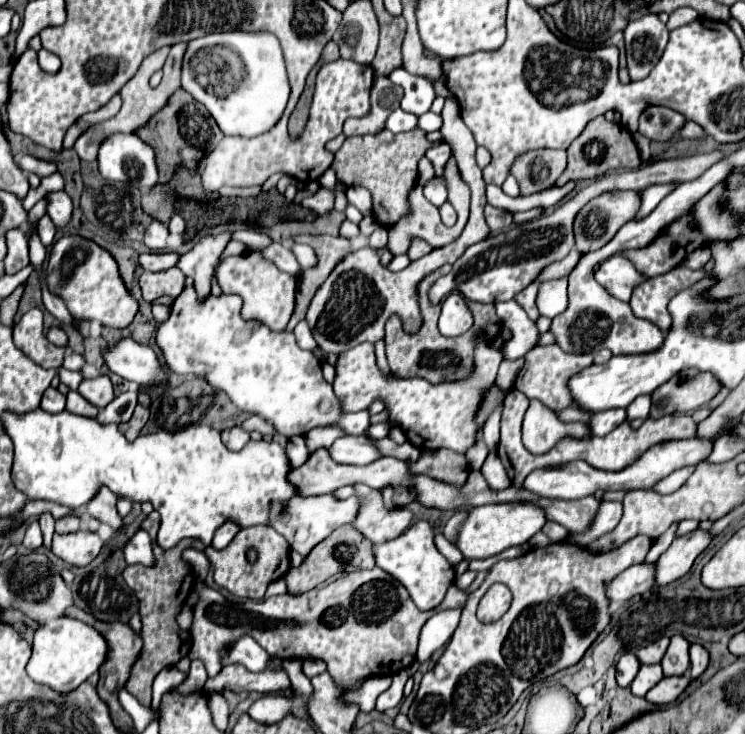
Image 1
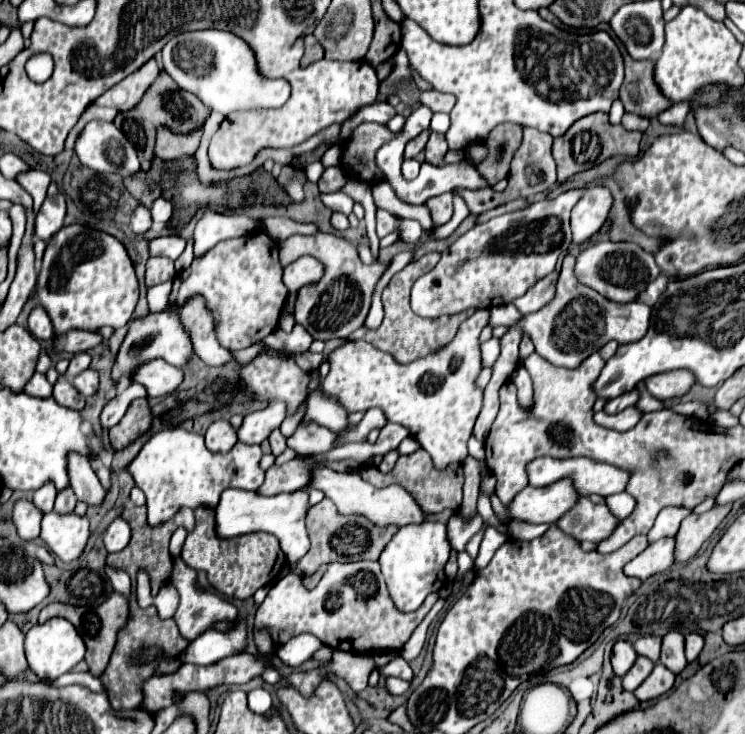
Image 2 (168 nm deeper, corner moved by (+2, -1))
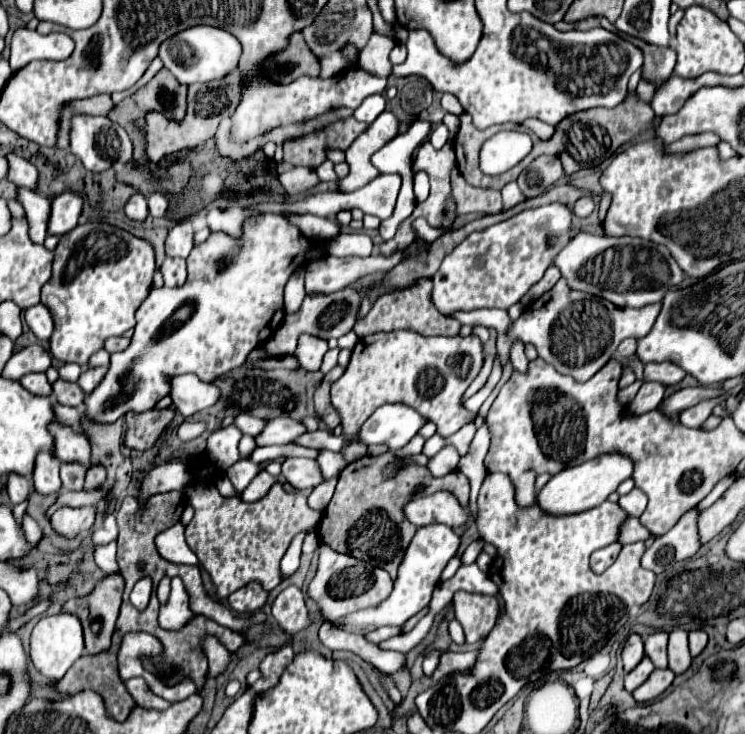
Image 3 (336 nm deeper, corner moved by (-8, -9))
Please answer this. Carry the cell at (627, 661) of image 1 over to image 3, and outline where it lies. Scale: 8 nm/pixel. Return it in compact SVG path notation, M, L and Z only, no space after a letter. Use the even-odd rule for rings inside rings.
M632 634L626 640L626 646L622 650L622 660L624 660L624 670L630 672L634 670L634 666L638 666L638 662L644 658L644 644L642 638L638 634Z

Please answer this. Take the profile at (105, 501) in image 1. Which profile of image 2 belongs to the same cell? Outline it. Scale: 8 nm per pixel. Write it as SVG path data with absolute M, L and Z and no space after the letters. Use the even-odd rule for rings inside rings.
M68 452L68 478L70 478L70 486L76 492L78 500L84 500L88 504L102 504L106 490L102 488L98 476L94 474L90 462L86 456L78 454L78 452Z

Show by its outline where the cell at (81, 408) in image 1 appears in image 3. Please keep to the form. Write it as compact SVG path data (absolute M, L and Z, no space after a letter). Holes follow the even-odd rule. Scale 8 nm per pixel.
M56 380L52 384L54 388L54 396L56 400L62 404L62 406L82 406L86 394L80 390L78 384L72 384L72 382L66 382L66 380Z

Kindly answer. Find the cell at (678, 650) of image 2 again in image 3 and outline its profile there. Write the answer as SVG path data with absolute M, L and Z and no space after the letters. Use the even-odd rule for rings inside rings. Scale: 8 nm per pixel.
M674 630L670 634L668 660L670 660L670 670L674 670L674 674L684 674L690 668L692 656L688 650L688 632Z

